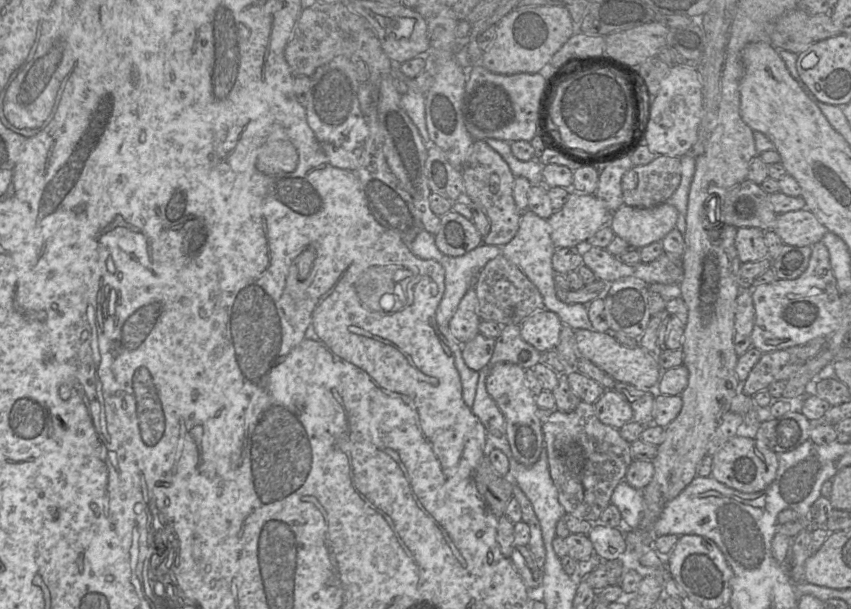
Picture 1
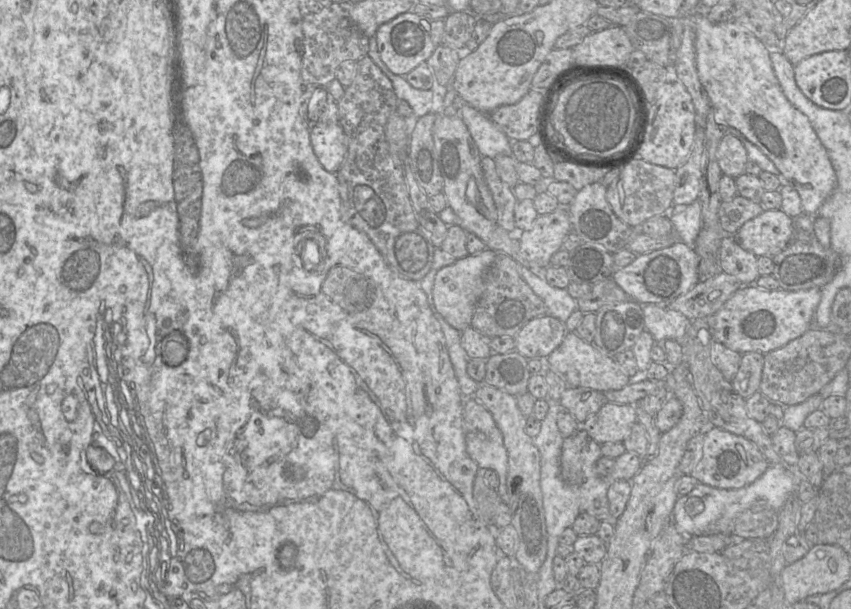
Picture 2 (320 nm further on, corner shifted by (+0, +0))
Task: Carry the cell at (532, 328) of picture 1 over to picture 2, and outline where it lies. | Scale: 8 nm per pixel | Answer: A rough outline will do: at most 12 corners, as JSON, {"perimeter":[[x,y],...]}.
{"perimeter":[[548,314],[529,320],[514,336],[527,359],[547,357],[568,333]]}

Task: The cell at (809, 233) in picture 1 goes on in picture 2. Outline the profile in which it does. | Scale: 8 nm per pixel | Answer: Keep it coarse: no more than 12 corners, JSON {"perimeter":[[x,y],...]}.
{"perimeter":[[764,210],[735,233],[738,244],[774,257],[789,243],[793,218]]}

